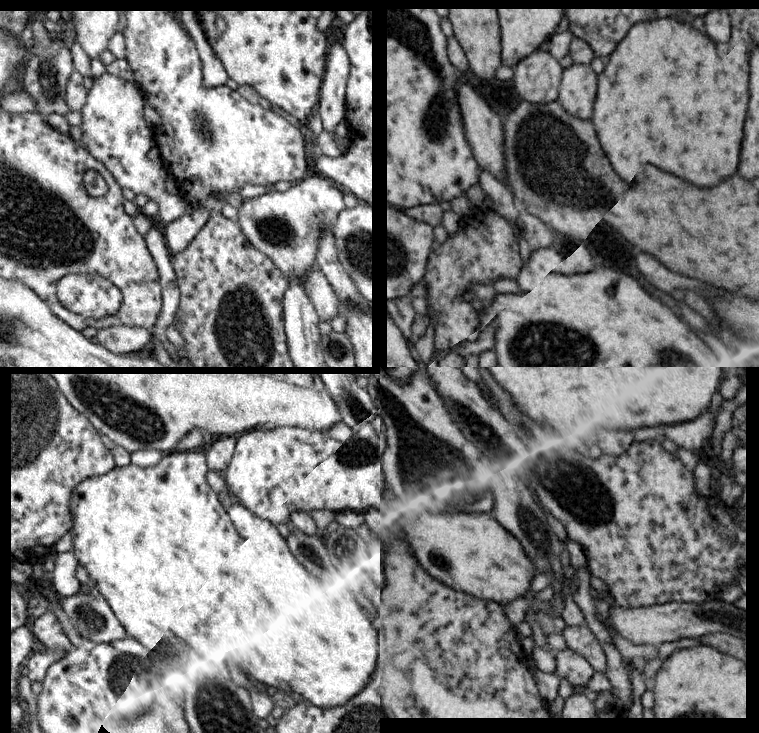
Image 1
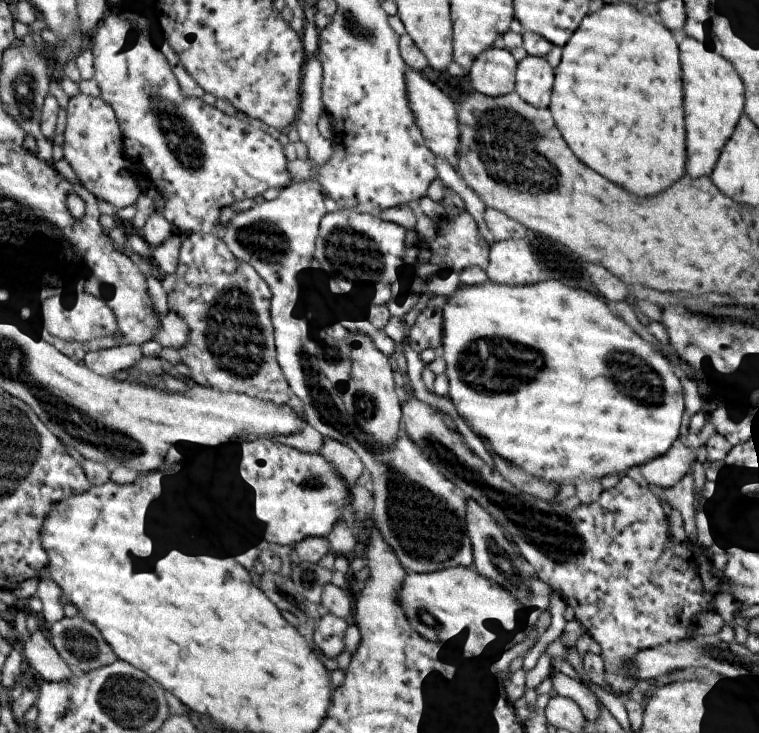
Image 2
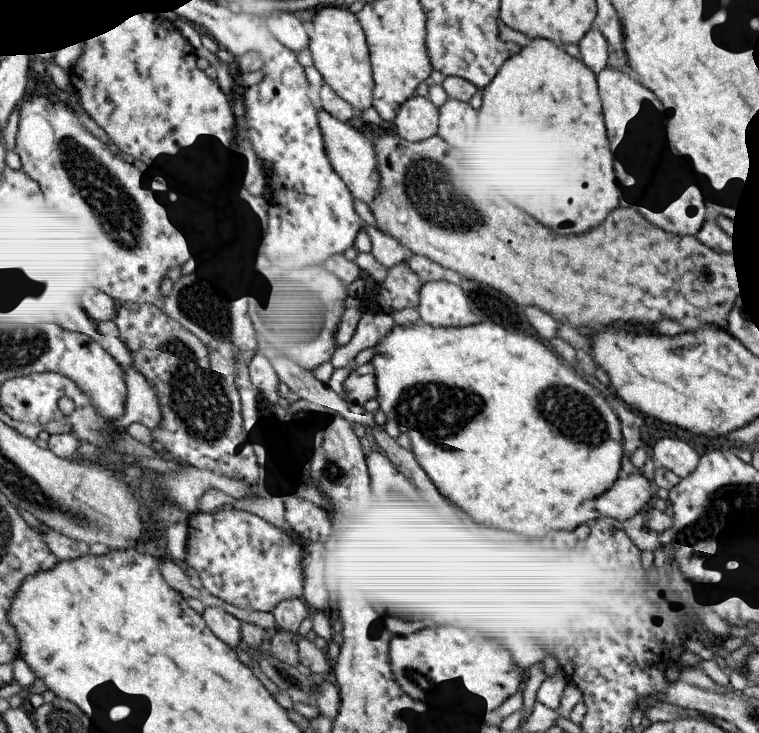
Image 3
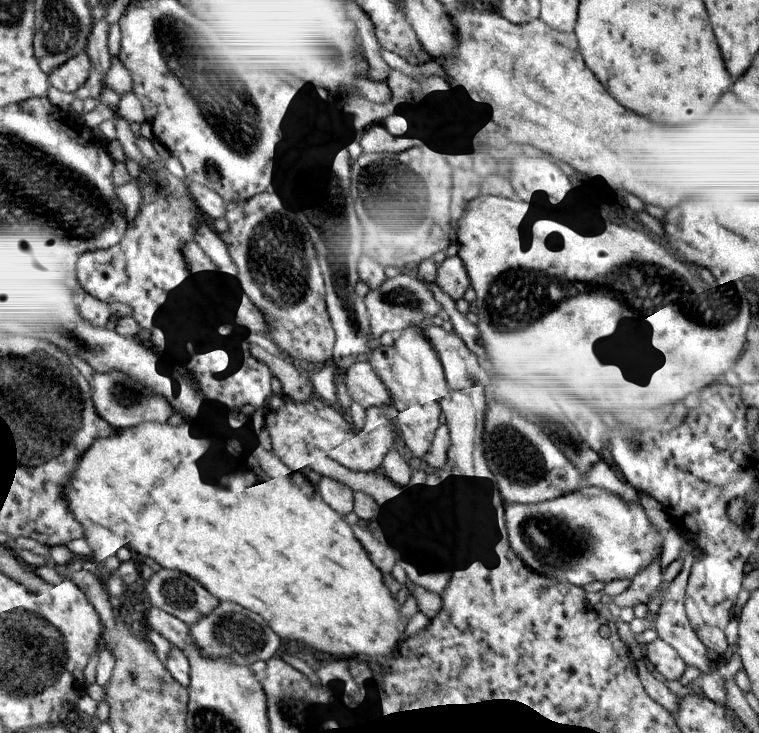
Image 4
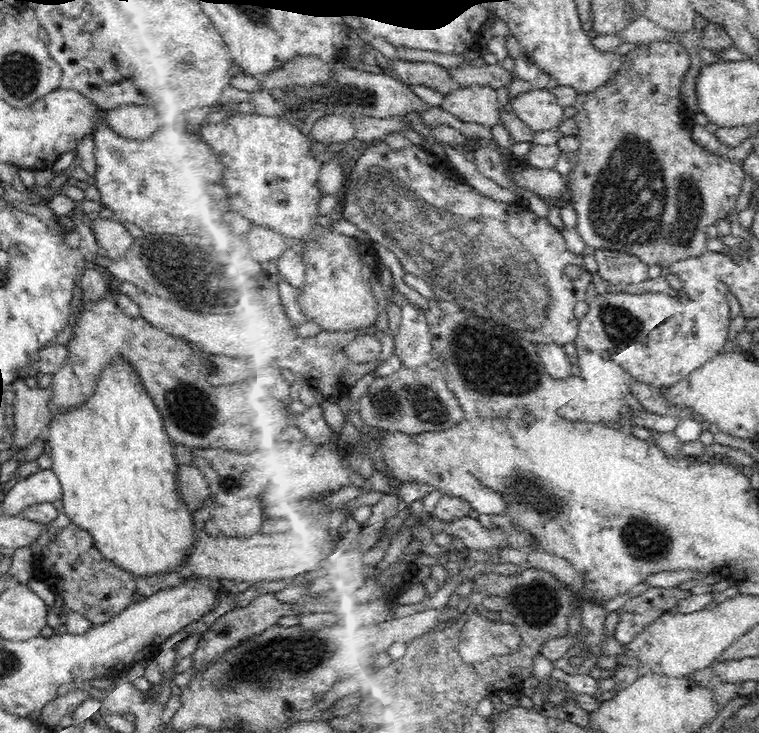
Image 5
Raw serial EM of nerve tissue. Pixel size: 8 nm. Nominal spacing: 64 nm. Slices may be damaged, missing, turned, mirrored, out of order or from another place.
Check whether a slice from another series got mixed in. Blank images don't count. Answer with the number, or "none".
5

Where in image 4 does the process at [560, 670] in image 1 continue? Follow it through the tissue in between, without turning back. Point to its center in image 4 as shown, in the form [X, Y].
[670, 624]

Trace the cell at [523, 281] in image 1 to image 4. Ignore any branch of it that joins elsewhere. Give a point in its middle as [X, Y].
[536, 181]

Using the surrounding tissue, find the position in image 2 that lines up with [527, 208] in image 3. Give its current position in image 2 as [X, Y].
[599, 169]

